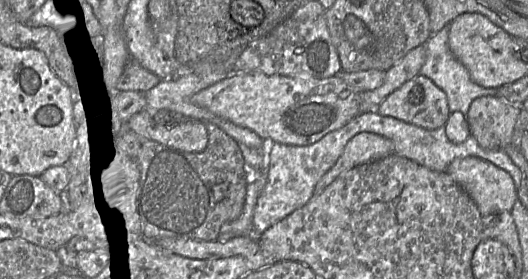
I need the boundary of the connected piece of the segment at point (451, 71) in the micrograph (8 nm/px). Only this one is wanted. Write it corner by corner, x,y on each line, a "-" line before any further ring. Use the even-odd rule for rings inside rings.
449,25
435,32
425,43
426,60
419,74
431,79
447,96
451,112
467,114
473,100
481,96
495,96
498,88
486,88
475,83
466,67
452,54
449,44

